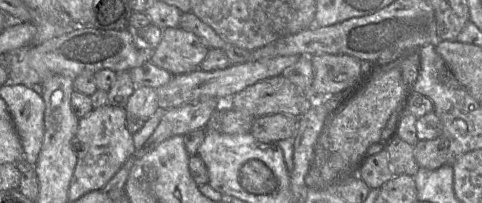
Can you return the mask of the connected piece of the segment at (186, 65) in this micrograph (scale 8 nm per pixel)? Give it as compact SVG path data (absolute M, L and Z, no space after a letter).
M178 27L162 30L158 46L151 52L150 61L173 76L190 73L199 68L209 47L194 33Z

